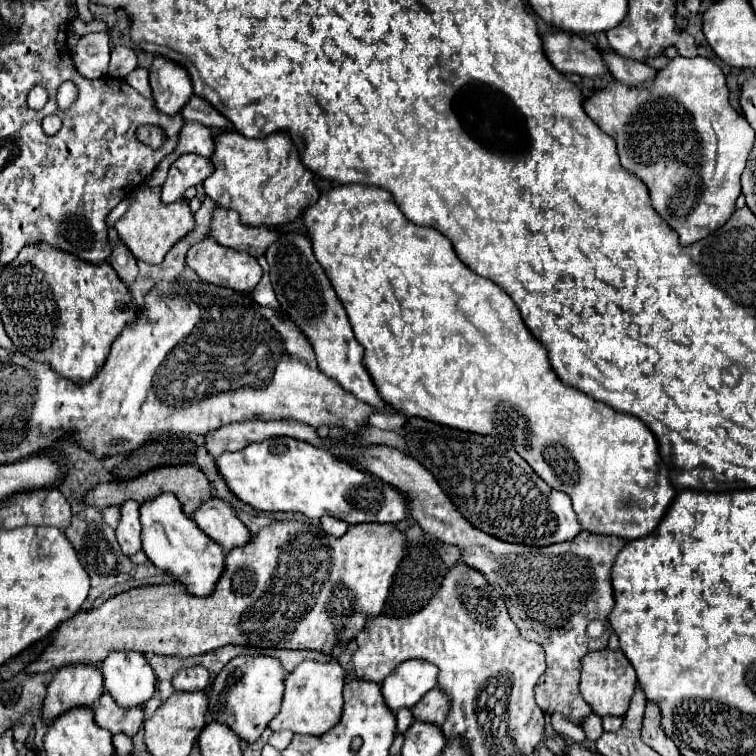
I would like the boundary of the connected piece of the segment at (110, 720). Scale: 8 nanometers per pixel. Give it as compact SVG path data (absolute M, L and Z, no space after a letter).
M104 690L104 694L94 706L94 716L96 716L96 724L102 728L108 728L112 734L124 732L128 736L134 736L140 730L146 718L146 712L144 712L144 706L120 708L116 700L112 700L108 690Z

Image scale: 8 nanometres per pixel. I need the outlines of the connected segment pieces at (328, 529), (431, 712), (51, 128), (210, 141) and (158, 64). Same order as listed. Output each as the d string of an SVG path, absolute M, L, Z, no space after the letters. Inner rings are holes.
M324 516L320 522L322 522L322 530L334 538L340 538L348 530L348 524L344 524L342 520L336 520L332 516Z
M432 688L420 700L420 704L416 704L416 708L412 708L412 712L414 712L416 720L442 724L448 718L448 708L452 708L452 704L448 704L448 696L444 696L444 692L440 692L440 688Z
M56 115L46 116L42 120L42 128L49 136L54 135L61 128L61 120Z
M186 122L184 130L180 132L180 144L176 148L178 154L196 152L206 158L214 154L214 134L210 128L198 124L198 122Z
M156 56L150 66L150 86L156 108L170 116L180 112L194 94L188 72L174 60L164 60L164 56Z

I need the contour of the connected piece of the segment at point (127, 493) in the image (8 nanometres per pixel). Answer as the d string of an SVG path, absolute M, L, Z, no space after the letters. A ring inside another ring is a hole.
M182 464L182 466L160 466L160 468L152 468L152 470L144 472L142 476L132 478L132 480L118 480L118 482L98 484L96 490L88 492L86 502L92 504L92 506L98 506L98 508L120 506L124 500L136 500L138 504L144 504L146 500L152 500L154 496L158 496L162 492L174 494L180 500L180 504L184 508L184 514L188 518L194 518L196 508L200 508L200 504L208 502L214 496L212 494L212 484L206 478L206 474L198 466L194 466L194 464Z

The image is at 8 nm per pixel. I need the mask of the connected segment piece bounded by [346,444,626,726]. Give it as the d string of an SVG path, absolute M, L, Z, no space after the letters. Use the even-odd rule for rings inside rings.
M354 444L350 448L346 448L350 452L354 452L352 462L362 466L364 470L372 472L374 476L378 476L380 480L384 480L386 484L396 486L398 490L402 490L404 494L408 494L410 502L412 502L412 518L422 526L424 532L428 532L430 536L434 536L440 542L446 544L456 544L462 552L462 558L468 566L480 570L488 582L492 586L496 586L508 606L508 612L512 616L512 620L516 622L520 634L530 640L536 642L544 648L546 652L546 672L540 678L538 686L536 686L536 702L538 706L546 712L546 714L554 714L560 712L564 714L572 724L580 726L580 722L592 714L590 704L582 698L578 684L580 684L580 662L582 658L590 652L590 650L600 650L608 646L608 638L610 638L610 622L608 616L614 608L614 592L612 592L612 582L610 582L610 572L612 572L612 562L616 560L618 552L624 548L624 540L620 540L618 536L602 536L602 534L590 534L590 532L580 532L574 540L570 542L560 542L560 544L552 544L552 546L526 546L526 544L510 544L504 540L498 540L494 536L488 536L484 532L480 532L478 528L474 528L472 524L468 524L468 520L464 520L464 516L460 516L460 512L454 508L454 504L448 500L448 496L440 490L438 482L434 480L434 476L422 468L422 464L418 464L412 456L406 456L404 452L400 452L398 448L392 446L360 446ZM592 620L600 620L604 622L606 630L600 638L590 638L586 632L586 626Z

